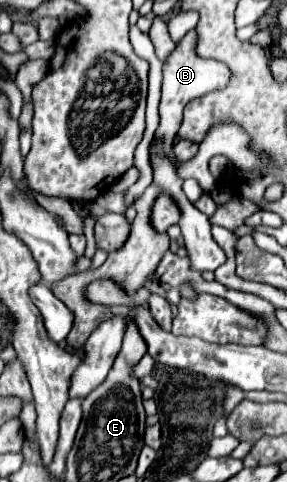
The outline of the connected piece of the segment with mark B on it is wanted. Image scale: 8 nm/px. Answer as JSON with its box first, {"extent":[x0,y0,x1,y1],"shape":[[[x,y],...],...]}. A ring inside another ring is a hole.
{"extent":[158,29,230,153],"shape":[[[190,29],[178,43],[176,49],[168,55],[168,59],[164,61],[164,81],[162,81],[162,101],[160,101],[160,121],[170,121],[170,137],[166,137],[166,125],[158,127],[158,135],[164,139],[164,149],[166,153],[172,153],[172,143],[176,137],[176,129],[180,125],[182,119],[182,109],[184,105],[194,99],[200,97],[204,93],[210,93],[214,89],[222,89],[226,85],[226,81],[230,81],[230,71],[226,69],[226,65],[222,65],[220,61],[212,61],[212,59],[202,59],[196,55],[196,29]]]}

